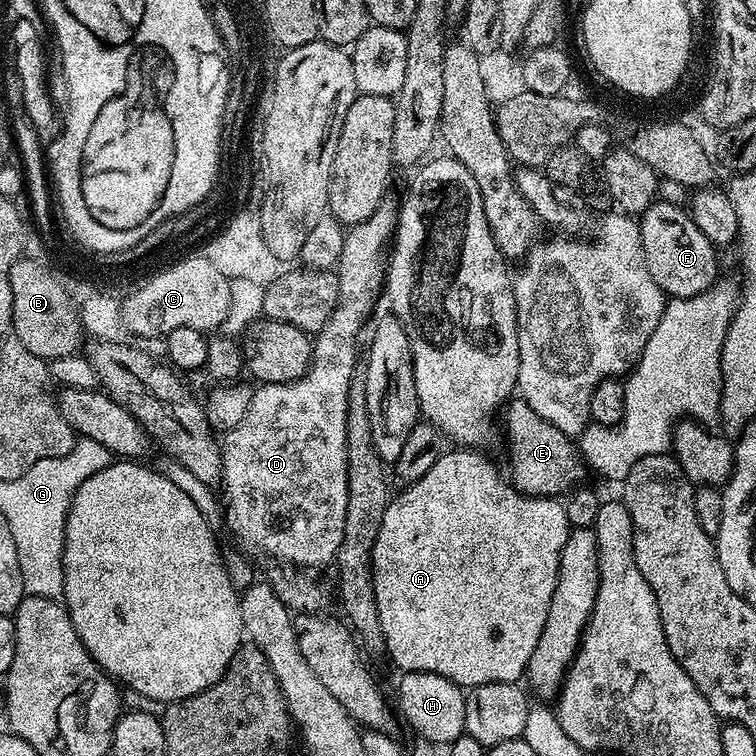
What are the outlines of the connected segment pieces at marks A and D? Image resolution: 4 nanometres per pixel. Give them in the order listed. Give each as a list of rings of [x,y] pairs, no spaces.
[[[456,450],[460,452],[445,451],[442,458],[438,458],[438,462],[434,462],[434,466],[430,466],[430,470],[426,470],[426,474],[422,474],[422,478],[418,478],[418,482],[407,485],[403,489],[401,496],[393,495],[388,501],[388,509],[386,514],[382,514],[382,530],[378,530],[378,542],[374,542],[374,554],[372,555],[372,577],[374,578],[374,598],[378,606],[378,618],[382,622],[382,634],[384,635],[384,647],[386,656],[389,656],[404,674],[427,674],[430,676],[441,676],[446,678],[452,684],[459,684],[461,689],[471,690],[479,686],[479,684],[489,684],[490,682],[506,682],[507,684],[519,681],[521,677],[527,673],[530,656],[534,654],[534,648],[538,646],[538,640],[542,638],[542,632],[546,626],[546,620],[550,614],[552,599],[554,598],[554,588],[558,582],[558,566],[562,558],[562,546],[566,546],[566,538],[570,531],[570,525],[566,518],[566,510],[563,503],[559,499],[549,498],[547,496],[527,496],[526,493],[517,490],[515,484],[509,482],[504,476],[484,457],[485,453],[480,450]]]
[[[392,198],[385,199],[383,204],[378,206],[378,210],[374,210],[374,214],[370,216],[370,218],[366,222],[362,222],[361,224],[353,225],[349,227],[347,231],[344,233],[344,245],[342,246],[342,258],[340,259],[340,263],[338,265],[338,275],[340,278],[340,303],[337,304],[336,308],[332,311],[332,317],[328,320],[326,326],[321,332],[315,333],[314,343],[312,346],[312,365],[308,368],[308,373],[301,378],[301,380],[295,380],[294,382],[290,382],[289,384],[266,384],[260,387],[257,387],[252,394],[252,401],[250,402],[250,410],[246,414],[246,418],[242,418],[242,422],[237,426],[237,428],[233,428],[231,432],[227,433],[223,437],[222,440],[222,451],[224,454],[224,479],[222,481],[222,489],[224,488],[224,496],[222,492],[222,500],[226,505],[226,524],[228,520],[228,528],[233,532],[234,535],[240,539],[239,547],[244,550],[249,550],[248,548],[257,548],[260,552],[265,552],[265,557],[274,559],[274,560],[285,560],[286,562],[290,562],[295,566],[303,566],[305,569],[314,570],[312,568],[320,568],[323,564],[331,565],[333,561],[336,559],[336,555],[340,552],[340,547],[342,546],[342,534],[346,530],[346,506],[348,505],[348,439],[346,438],[346,414],[348,413],[348,395],[350,394],[350,386],[352,385],[352,377],[357,375],[358,368],[356,368],[356,355],[361,355],[362,346],[360,350],[360,331],[364,328],[364,323],[368,320],[368,315],[372,312],[372,307],[376,304],[376,295],[381,295],[382,289],[386,284],[386,249],[389,247],[390,241],[396,235],[396,221],[398,219],[398,204],[397,201],[392,201]]]

